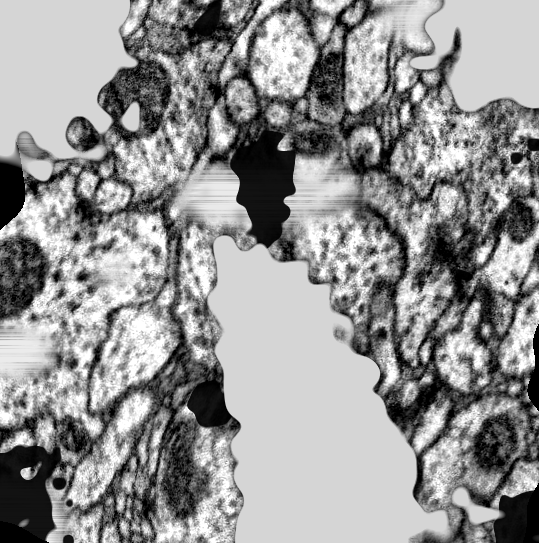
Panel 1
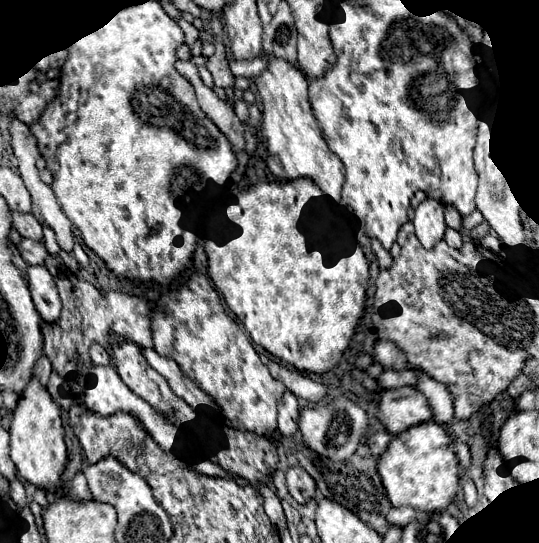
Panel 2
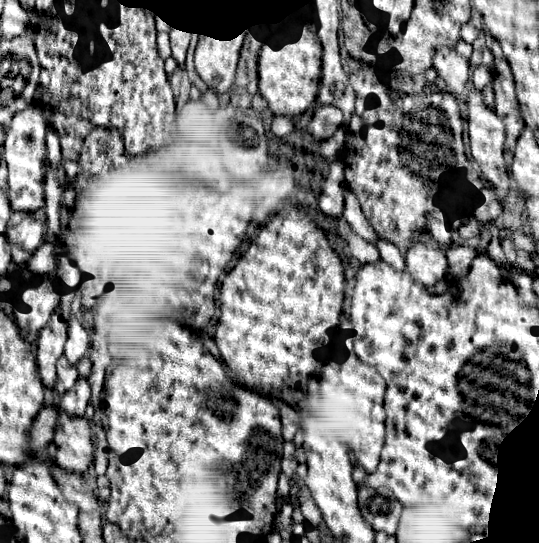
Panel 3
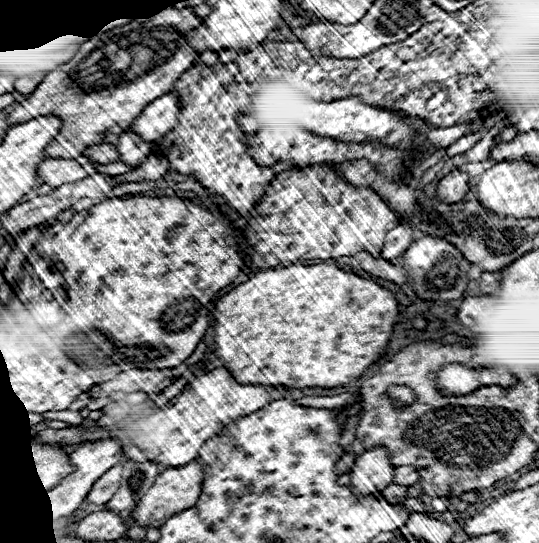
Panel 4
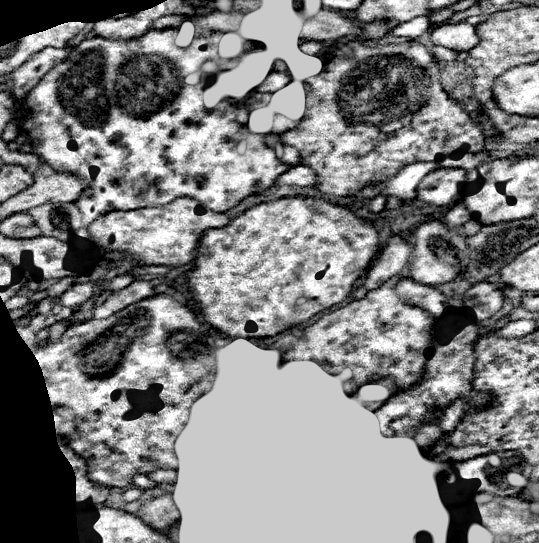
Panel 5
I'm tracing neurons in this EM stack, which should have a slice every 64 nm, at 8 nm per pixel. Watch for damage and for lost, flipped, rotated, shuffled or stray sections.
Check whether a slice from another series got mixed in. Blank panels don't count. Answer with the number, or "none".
none

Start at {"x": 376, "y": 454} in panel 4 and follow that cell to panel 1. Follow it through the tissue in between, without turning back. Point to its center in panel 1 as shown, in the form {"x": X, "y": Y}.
{"x": 113, "y": 196}

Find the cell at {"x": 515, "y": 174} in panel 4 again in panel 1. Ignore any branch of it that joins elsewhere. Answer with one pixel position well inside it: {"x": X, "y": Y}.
{"x": 366, "y": 76}

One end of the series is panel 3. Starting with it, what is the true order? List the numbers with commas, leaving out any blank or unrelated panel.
3, 1, 5, 2, 4

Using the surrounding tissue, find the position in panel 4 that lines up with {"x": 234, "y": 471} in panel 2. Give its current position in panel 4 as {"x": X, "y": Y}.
{"x": 403, "y": 133}

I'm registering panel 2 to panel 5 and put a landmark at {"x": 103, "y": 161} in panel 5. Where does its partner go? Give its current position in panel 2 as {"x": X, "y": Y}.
{"x": 343, "y": 63}

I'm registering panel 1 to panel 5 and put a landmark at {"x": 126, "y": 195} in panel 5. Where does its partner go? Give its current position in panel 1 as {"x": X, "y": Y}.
{"x": 83, "y": 358}

